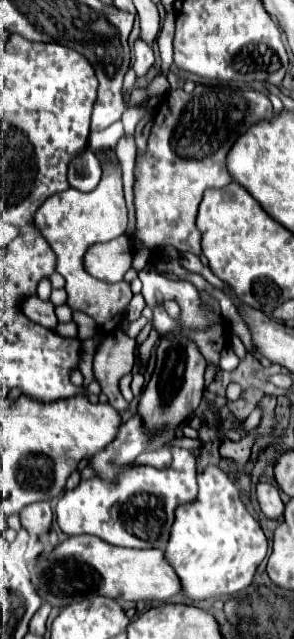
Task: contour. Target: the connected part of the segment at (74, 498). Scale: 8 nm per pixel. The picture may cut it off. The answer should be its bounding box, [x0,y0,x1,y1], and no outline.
[57,447,197,549]

